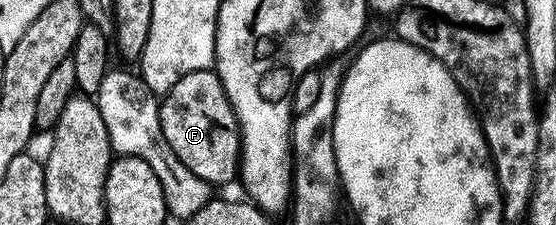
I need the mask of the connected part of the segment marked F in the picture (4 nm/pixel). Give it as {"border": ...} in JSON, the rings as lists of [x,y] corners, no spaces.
{"border":[[[213,69],[201,70],[200,72],[188,72],[161,99],[158,107],[160,116],[160,128],[164,132],[164,140],[176,152],[176,156],[185,166],[190,169],[200,180],[217,184],[217,182],[235,181],[240,170],[240,135],[238,133],[238,117],[230,106],[228,96],[224,92],[222,82]]]}

